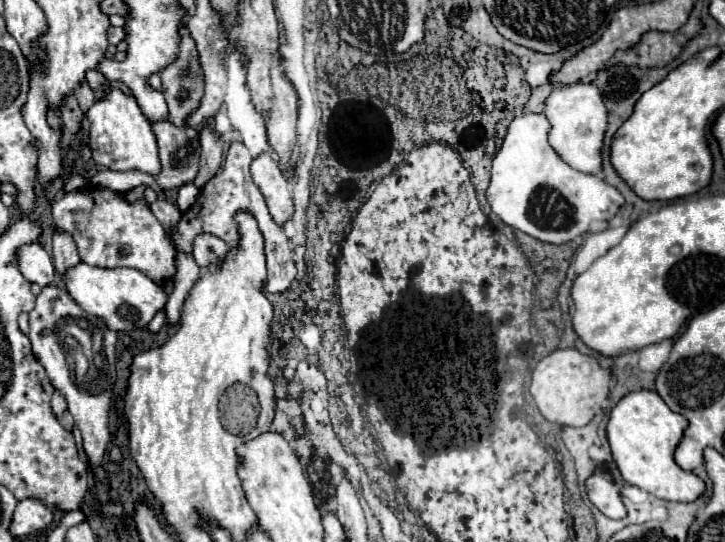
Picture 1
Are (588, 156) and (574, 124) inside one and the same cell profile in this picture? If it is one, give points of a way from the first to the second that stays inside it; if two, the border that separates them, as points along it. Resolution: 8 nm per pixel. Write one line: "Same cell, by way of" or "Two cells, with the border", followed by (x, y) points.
Same cell, by way of (574, 143)

